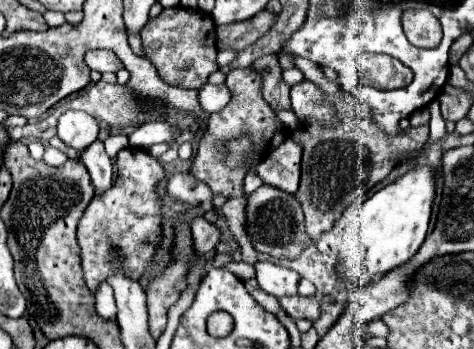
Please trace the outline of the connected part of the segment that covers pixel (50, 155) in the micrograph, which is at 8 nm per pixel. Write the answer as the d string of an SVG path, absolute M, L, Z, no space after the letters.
M46 146L46 152L44 152L44 162L46 164L50 164L50 166L62 166L66 160L68 160L68 156L62 150Z

